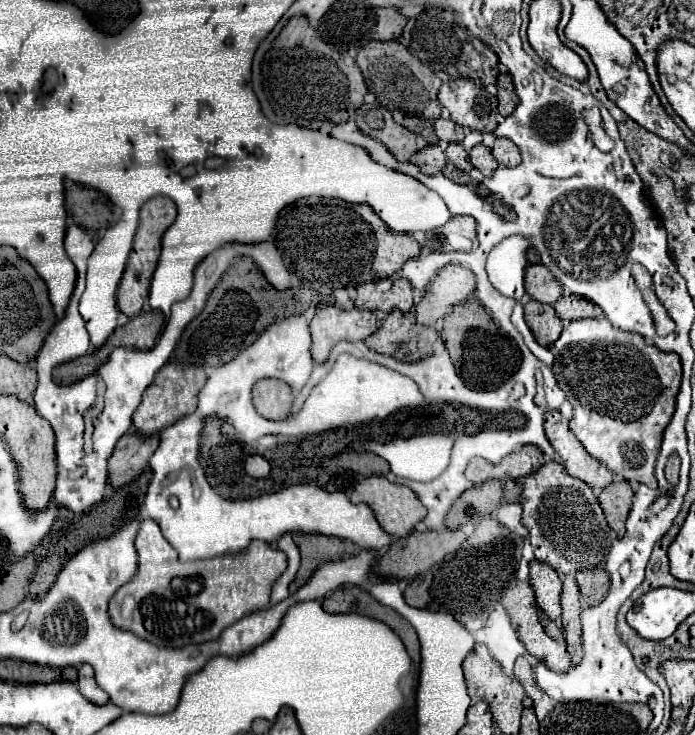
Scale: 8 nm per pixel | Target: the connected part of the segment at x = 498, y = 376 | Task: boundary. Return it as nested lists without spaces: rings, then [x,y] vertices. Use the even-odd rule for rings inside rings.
[[[469,297],[461,305],[455,305],[443,321],[444,327],[441,331],[443,343],[451,353],[455,369],[467,387],[495,389],[501,383],[509,381],[511,375],[519,371],[519,365],[521,365],[519,347],[513,345],[509,337],[503,337],[499,333],[491,317],[475,297]]]

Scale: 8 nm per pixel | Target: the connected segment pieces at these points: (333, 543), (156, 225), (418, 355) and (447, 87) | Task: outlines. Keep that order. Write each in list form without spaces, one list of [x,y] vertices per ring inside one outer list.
[[[293,533],[293,541],[297,543],[301,551],[301,567],[297,571],[295,581],[289,585],[289,591],[295,593],[299,587],[305,585],[305,581],[311,577],[311,573],[329,559],[341,559],[345,555],[351,555],[357,551],[357,547],[351,541],[327,537],[327,535],[309,535],[309,533]]]
[[[155,197],[155,199],[149,199],[143,207],[141,207],[141,213],[139,213],[139,227],[137,227],[137,233],[135,233],[135,241],[133,241],[133,249],[129,253],[129,261],[127,261],[127,267],[123,271],[123,277],[121,277],[121,283],[119,283],[119,289],[117,289],[117,305],[119,309],[127,315],[127,317],[135,317],[141,313],[143,309],[143,303],[149,295],[149,285],[151,285],[151,275],[157,267],[157,261],[159,261],[159,253],[161,253],[161,237],[163,233],[167,231],[167,227],[175,221],[175,215],[177,215],[177,209],[175,209],[175,203],[167,197]]]
[[[393,311],[389,313],[377,333],[369,335],[365,339],[365,345],[369,345],[369,349],[375,349],[377,353],[385,353],[385,355],[393,355],[399,361],[419,361],[427,355],[433,353],[431,345],[435,343],[435,339],[439,337],[439,333],[435,331],[435,327],[427,327],[427,325],[419,325],[413,321],[413,325],[403,321],[401,311]]]
[[[449,79],[447,83],[441,85],[439,89],[439,103],[449,111],[451,119],[463,127],[469,127],[473,131],[481,131],[481,133],[493,133],[497,127],[497,97],[489,95],[485,91],[485,87],[477,85],[475,81],[469,79]]]

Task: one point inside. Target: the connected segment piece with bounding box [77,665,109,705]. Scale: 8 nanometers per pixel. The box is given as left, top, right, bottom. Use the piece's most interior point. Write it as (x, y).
(86, 680)

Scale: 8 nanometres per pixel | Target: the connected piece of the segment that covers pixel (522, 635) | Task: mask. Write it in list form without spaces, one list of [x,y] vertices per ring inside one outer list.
[[[519,581],[515,587],[511,587],[511,589],[505,593],[505,597],[501,599],[501,603],[503,603],[503,607],[507,609],[507,613],[509,613],[509,617],[511,617],[511,625],[513,625],[515,631],[519,633],[519,639],[525,643],[527,651],[529,651],[533,657],[537,657],[541,663],[545,663],[551,671],[555,671],[555,673],[565,673],[565,671],[571,667],[571,657],[569,657],[569,653],[567,653],[567,649],[565,649],[565,643],[557,643],[555,639],[551,639],[551,637],[545,633],[545,629],[543,629],[543,625],[541,625],[541,621],[539,621],[537,601],[535,601],[535,593],[533,593],[531,583],[529,583],[529,581]]]

